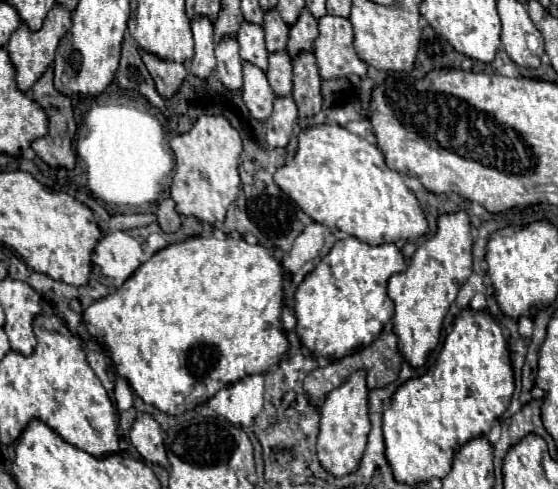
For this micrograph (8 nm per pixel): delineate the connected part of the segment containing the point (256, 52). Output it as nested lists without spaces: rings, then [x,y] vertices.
[[[243,21],[241,29],[239,29],[239,35],[237,35],[237,41],[239,41],[241,59],[251,63],[251,65],[257,65],[259,69],[263,69],[267,73],[267,57],[269,57],[269,53],[265,49],[263,27]]]

